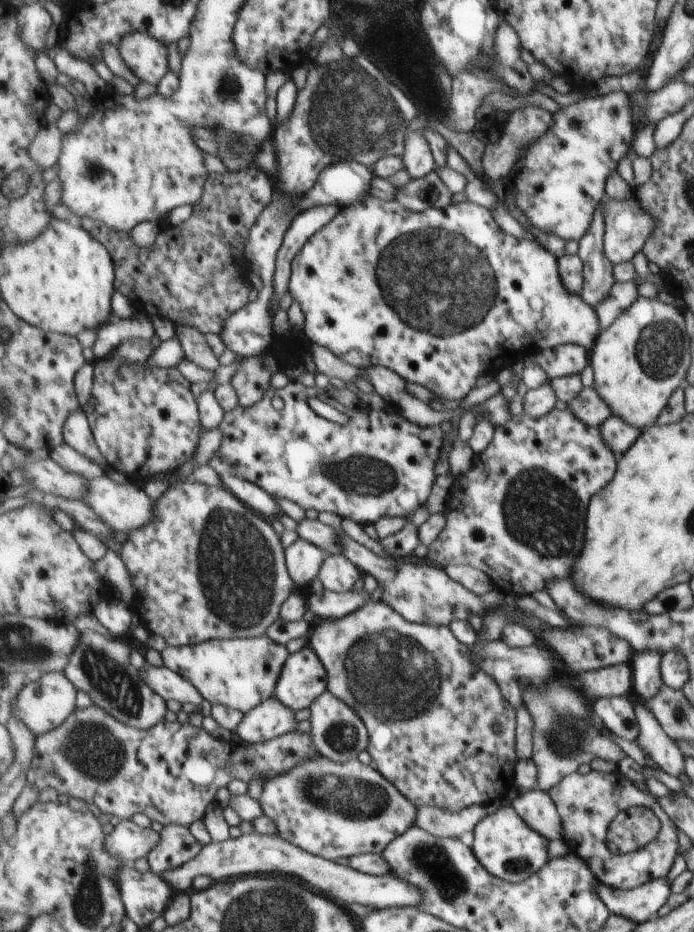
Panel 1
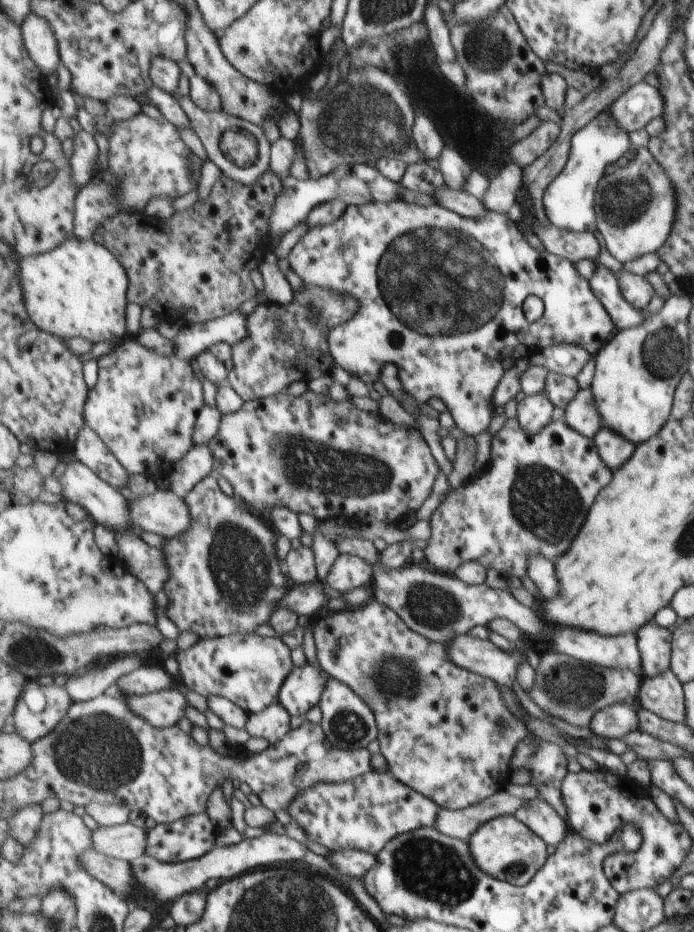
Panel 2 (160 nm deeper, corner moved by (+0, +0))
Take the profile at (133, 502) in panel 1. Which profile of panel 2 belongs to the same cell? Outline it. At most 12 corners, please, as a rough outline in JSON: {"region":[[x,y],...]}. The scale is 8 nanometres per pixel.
{"region":[[157,489],[129,502],[136,530],[172,539],[192,527],[190,506]]}

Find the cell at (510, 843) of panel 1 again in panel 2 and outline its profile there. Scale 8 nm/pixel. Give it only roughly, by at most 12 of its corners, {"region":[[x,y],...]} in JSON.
{"region":[[516,815],[469,840],[477,866],[518,887],[548,862],[547,843]]}

